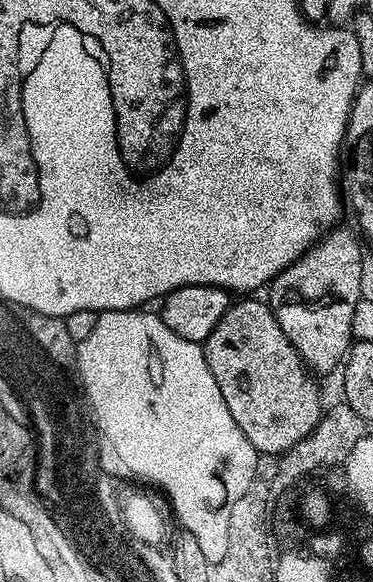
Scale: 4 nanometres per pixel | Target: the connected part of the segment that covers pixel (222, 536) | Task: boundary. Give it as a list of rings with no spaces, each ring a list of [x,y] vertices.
[[[141,307],[107,309],[98,312],[95,331],[91,331],[91,335],[87,335],[87,339],[80,341],[81,370],[84,371],[84,382],[89,385],[89,394],[91,395],[89,402],[93,403],[98,410],[96,416],[99,418],[99,424],[105,425],[109,447],[115,454],[116,460],[134,478],[146,477],[147,480],[154,481],[155,484],[165,488],[165,493],[169,496],[169,501],[173,504],[178,519],[181,520],[180,528],[184,532],[195,535],[199,547],[203,550],[203,555],[207,555],[207,559],[214,563],[223,559],[224,552],[227,551],[232,508],[235,507],[235,503],[239,502],[239,499],[243,498],[245,493],[254,488],[253,472],[257,469],[259,454],[257,448],[247,439],[247,435],[243,435],[243,431],[239,431],[235,419],[231,419],[231,411],[227,411],[227,403],[223,399],[219,383],[215,383],[215,375],[211,375],[211,371],[207,367],[204,348],[196,341],[179,339],[179,335],[175,335],[175,331],[171,331],[171,327],[167,327],[167,323],[163,323],[163,319],[156,312],[145,312],[149,311]]]

